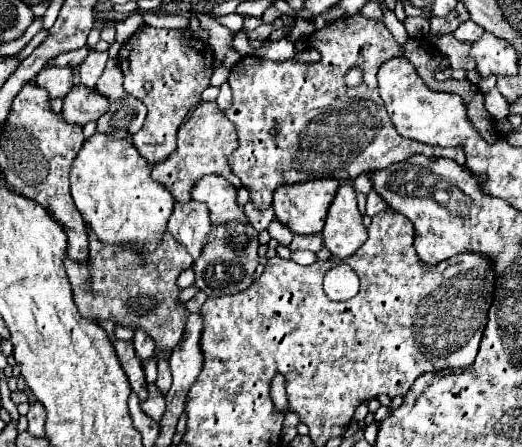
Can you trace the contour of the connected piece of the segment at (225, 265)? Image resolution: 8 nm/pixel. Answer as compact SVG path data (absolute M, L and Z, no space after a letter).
M229 222L225 226L213 226L211 236L199 260L193 262L193 268L197 274L195 284L207 296L225 296L225 294L237 294L241 290L247 290L253 284L255 268L259 266L257 250L259 250L259 238L253 224Z

